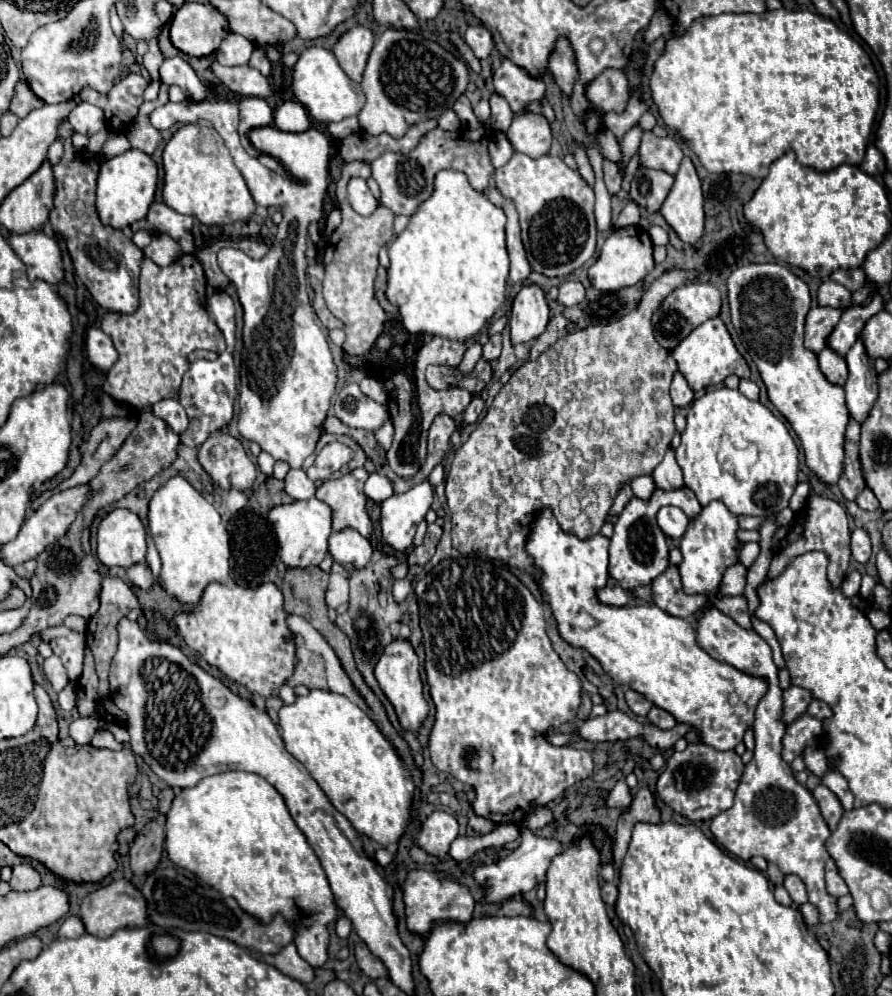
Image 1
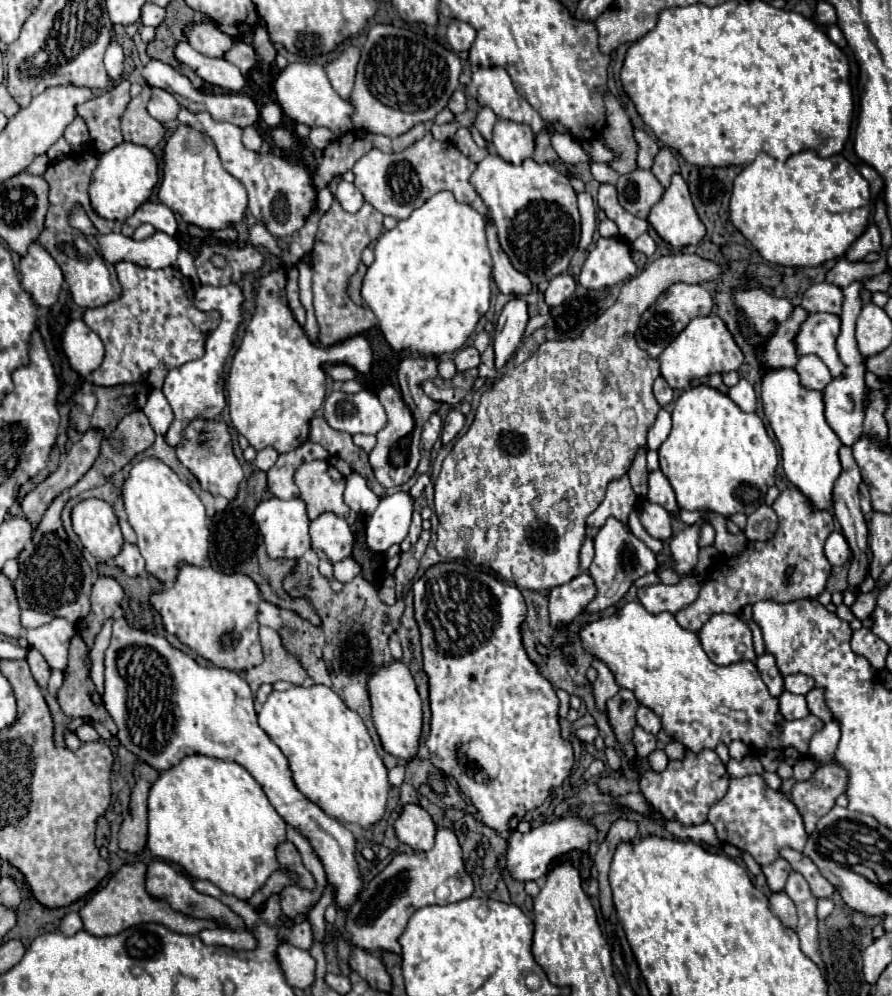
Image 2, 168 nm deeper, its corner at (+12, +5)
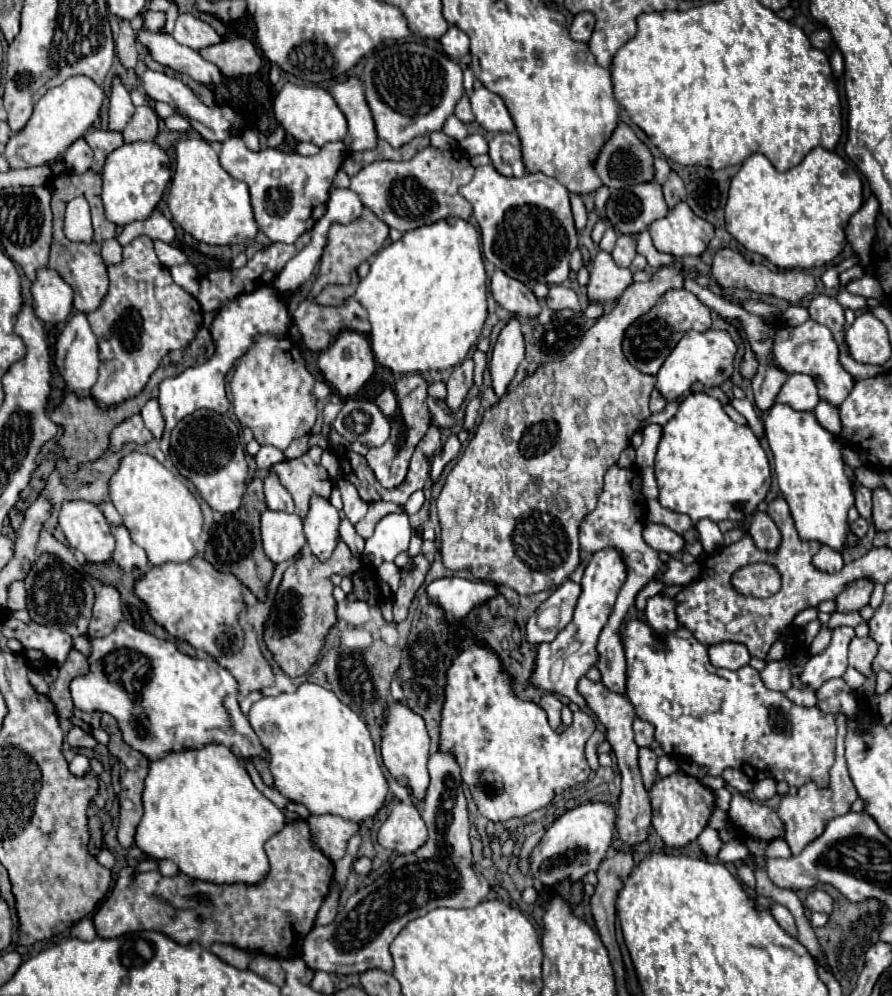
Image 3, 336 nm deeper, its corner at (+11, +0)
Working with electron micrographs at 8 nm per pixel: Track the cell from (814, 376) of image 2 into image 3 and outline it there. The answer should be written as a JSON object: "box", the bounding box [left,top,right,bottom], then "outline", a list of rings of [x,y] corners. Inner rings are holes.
{"box":[776,373,820,411],"outline":[[[804,373],[790,375],[788,381],[782,385],[776,401],[782,401],[796,411],[812,411],[820,401],[816,379]]]}

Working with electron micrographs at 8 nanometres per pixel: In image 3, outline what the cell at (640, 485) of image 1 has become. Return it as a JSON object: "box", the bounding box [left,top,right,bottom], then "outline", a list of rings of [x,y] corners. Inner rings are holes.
{"box":[660,553,700,585],"outline":[[[660,553],[660,559],[670,567],[670,571],[666,571],[662,575],[662,581],[666,585],[684,585],[684,583],[690,583],[698,577],[700,573],[700,565],[698,563],[692,563],[692,565],[684,565],[682,561],[674,559],[672,555],[664,555]]]}

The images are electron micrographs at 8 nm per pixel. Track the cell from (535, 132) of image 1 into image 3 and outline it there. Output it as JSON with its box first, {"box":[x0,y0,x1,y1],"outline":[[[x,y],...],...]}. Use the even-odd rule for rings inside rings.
{"box":[488,133,526,177],"outline":[[[494,133],[490,139],[488,155],[492,165],[500,173],[506,173],[506,177],[522,177],[522,173],[526,173],[522,145],[516,133]]]}

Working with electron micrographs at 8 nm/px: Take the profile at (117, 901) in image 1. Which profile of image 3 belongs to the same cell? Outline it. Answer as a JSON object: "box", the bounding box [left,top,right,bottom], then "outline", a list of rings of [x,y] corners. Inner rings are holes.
{"box":[94,819,332,957],"outline":[[[304,819],[286,825],[274,837],[266,841],[266,853],[272,861],[270,873],[262,883],[256,885],[214,885],[206,881],[196,881],[186,877],[184,873],[176,877],[164,877],[158,871],[138,873],[134,867],[124,867],[118,875],[118,881],[110,895],[104,899],[100,909],[94,913],[94,927],[98,937],[114,939],[124,933],[134,931],[160,931],[170,939],[186,945],[190,941],[198,941],[204,949],[210,949],[214,941],[228,943],[248,951],[264,951],[272,957],[298,957],[302,951],[302,941],[306,933],[314,927],[316,913],[328,895],[328,885],[332,881],[332,861],[312,847],[310,829]]]}

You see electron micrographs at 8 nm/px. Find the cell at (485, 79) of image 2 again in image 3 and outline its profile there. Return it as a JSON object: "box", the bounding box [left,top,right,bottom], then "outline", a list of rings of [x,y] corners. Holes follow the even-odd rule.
{"box":[470,85,516,133],"outline":[[[484,85],[474,87],[470,95],[470,103],[476,121],[488,131],[488,133],[500,133],[500,131],[516,131],[514,121],[504,105],[504,101],[488,91]]]}

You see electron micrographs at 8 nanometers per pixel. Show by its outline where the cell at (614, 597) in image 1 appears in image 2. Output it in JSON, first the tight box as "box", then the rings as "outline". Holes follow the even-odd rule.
{"box":[549,574,595,628],"outline":[[[579,574],[571,582],[549,592],[549,624],[559,628],[573,622],[575,616],[595,598],[595,584],[589,574]]]}

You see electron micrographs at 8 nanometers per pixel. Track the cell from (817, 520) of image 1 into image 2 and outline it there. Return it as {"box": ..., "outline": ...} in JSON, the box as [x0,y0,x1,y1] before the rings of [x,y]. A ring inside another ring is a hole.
{"box":[675,484,833,632],"outline":[[[791,484],[773,502],[773,510],[779,516],[779,530],[775,538],[769,542],[747,542],[741,554],[723,558],[719,562],[717,576],[713,566],[707,582],[699,590],[697,600],[675,614],[677,622],[685,630],[699,632],[713,614],[733,612],[739,616],[745,604],[755,604],[759,600],[789,602],[801,598],[817,598],[825,590],[831,568],[823,554],[821,540],[825,540],[825,524],[833,524],[831,512],[813,510],[805,496],[801,496],[801,492],[797,492],[797,488]],[[809,540],[817,540],[817,544]],[[789,568],[793,570],[791,574],[787,574]]]}

